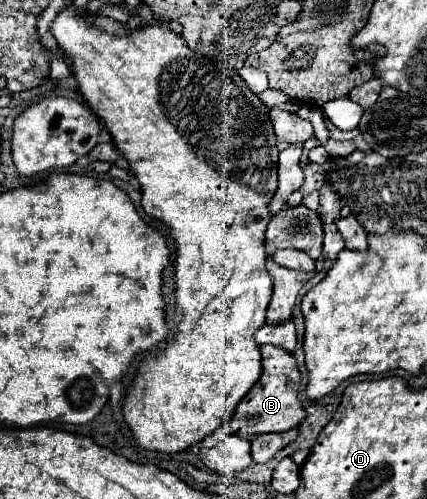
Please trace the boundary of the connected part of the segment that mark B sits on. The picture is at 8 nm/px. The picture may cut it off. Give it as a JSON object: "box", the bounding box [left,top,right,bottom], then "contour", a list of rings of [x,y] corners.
{"box":[226,344,306,440],"contour":[[[270,344],[262,346],[260,350],[262,350],[262,376],[252,386],[248,396],[240,400],[240,404],[234,408],[232,416],[226,422],[226,426],[236,436],[244,436],[246,440],[252,440],[254,436],[268,432],[288,432],[292,428],[298,428],[306,418],[306,410],[298,398],[302,378],[294,356],[288,354],[284,348]]]}

